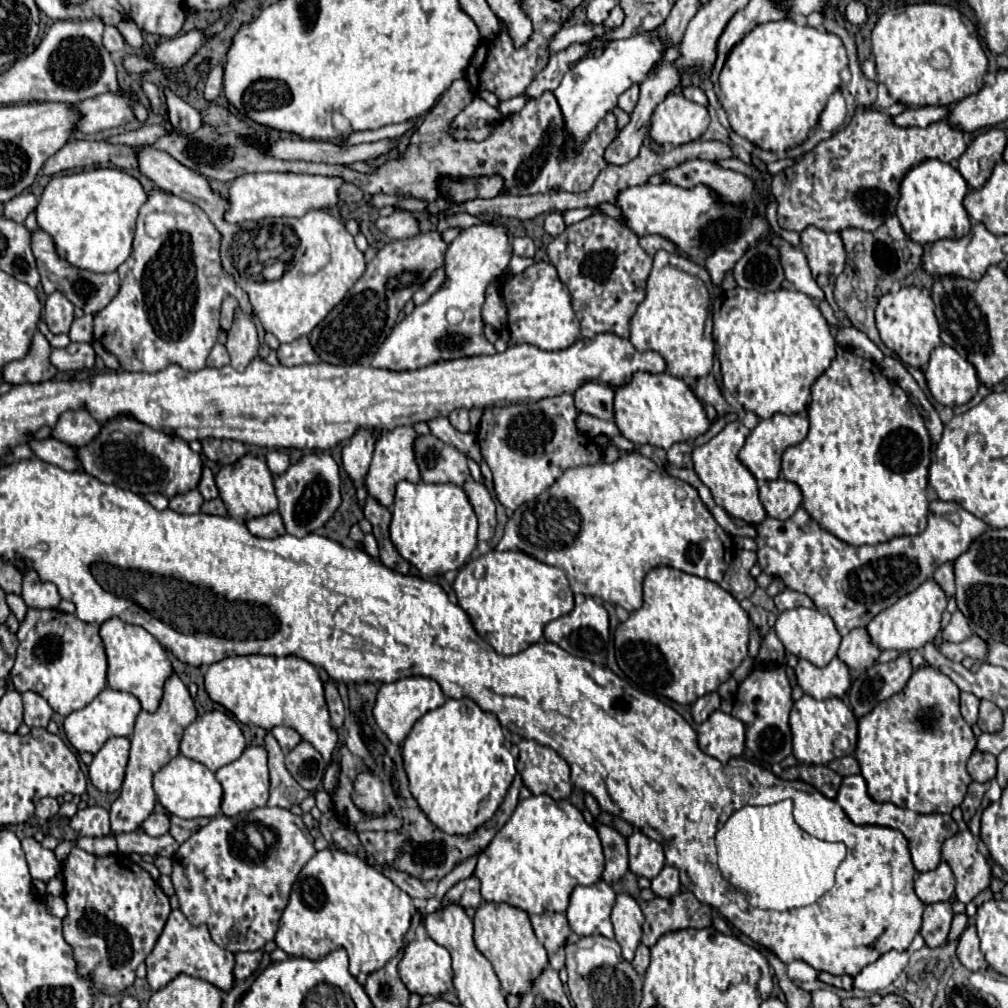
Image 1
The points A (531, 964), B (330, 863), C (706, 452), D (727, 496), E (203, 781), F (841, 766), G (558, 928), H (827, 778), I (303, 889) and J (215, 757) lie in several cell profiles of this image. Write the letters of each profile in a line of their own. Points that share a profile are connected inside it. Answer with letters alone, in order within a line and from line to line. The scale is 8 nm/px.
A
B I
C D
E
F
G
H
J

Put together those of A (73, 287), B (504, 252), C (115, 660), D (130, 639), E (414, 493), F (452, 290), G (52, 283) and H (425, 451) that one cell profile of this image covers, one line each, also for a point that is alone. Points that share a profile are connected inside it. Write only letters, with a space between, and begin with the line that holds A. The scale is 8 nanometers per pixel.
A G
B F
C D
E
H

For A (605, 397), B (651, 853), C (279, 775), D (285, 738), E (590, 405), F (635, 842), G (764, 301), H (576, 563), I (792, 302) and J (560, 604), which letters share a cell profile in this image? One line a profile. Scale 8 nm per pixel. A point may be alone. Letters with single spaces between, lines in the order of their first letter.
A E
B F
C
D
G I
H
J

